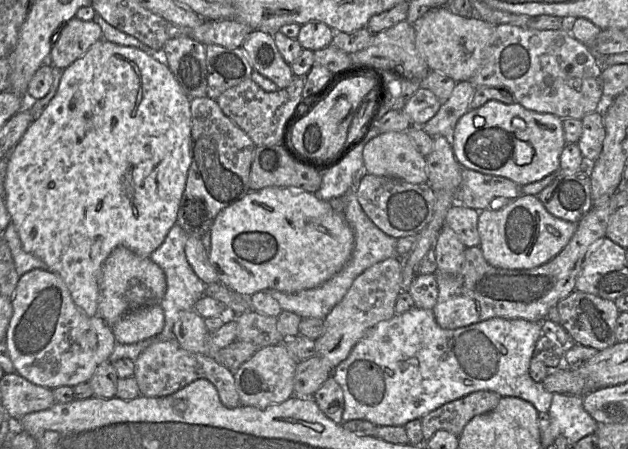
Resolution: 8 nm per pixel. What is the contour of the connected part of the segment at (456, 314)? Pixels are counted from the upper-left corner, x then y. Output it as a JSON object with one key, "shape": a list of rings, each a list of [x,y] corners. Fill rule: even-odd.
{"shape":[[[610,198],[603,205],[595,205],[579,220],[568,244],[550,261],[534,269],[502,269],[491,266],[483,257],[479,246],[465,249],[464,262],[454,274],[437,271],[438,297],[433,314],[436,323],[443,329],[453,330],[491,318],[523,319],[542,323],[548,310],[575,290],[576,279],[588,251],[605,237],[606,227],[612,212]]]}

